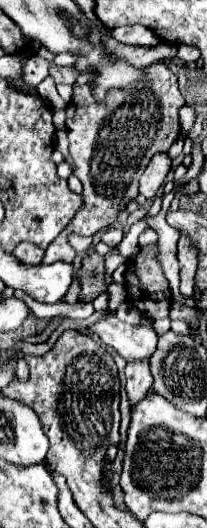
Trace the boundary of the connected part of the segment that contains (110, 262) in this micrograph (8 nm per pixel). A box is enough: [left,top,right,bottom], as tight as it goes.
[104,247,126,289]

